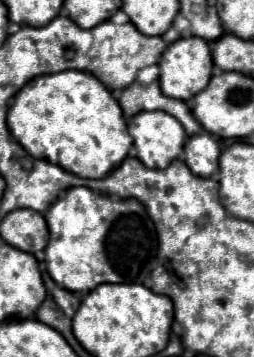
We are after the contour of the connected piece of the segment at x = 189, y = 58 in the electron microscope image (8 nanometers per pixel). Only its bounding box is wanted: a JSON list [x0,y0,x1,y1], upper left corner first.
[160,36,212,100]

